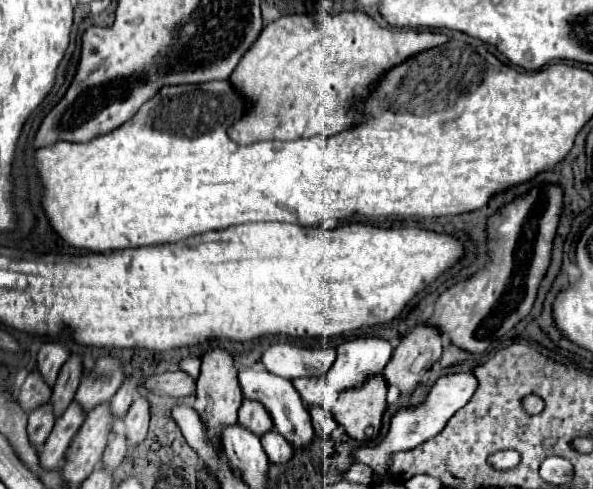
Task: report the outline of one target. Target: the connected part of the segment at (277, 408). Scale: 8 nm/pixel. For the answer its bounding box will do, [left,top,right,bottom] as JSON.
[238,368,314,452]

